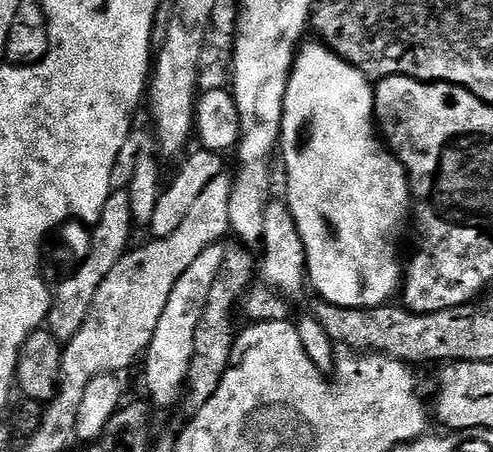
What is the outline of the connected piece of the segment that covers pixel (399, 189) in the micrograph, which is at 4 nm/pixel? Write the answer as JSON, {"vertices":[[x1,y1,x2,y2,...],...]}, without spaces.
{"vertices":[[322,42,308,43,295,57,295,66,291,69,291,77,285,90,283,103,283,125,281,126,281,156,287,167,287,196,285,203,290,208,292,218,295,219,296,229,299,231,301,242,304,243,304,252,307,255,306,279,310,287,319,291,318,299,328,304,336,304,342,308,381,308,388,303,391,295,398,293,401,281,405,275,404,261,399,261,399,247,403,244,403,231,409,228,409,217,413,212,411,199,411,182,407,178,407,171,394,152,377,135,375,123,375,94,372,81,363,73,358,72,349,62,331,51]]}

